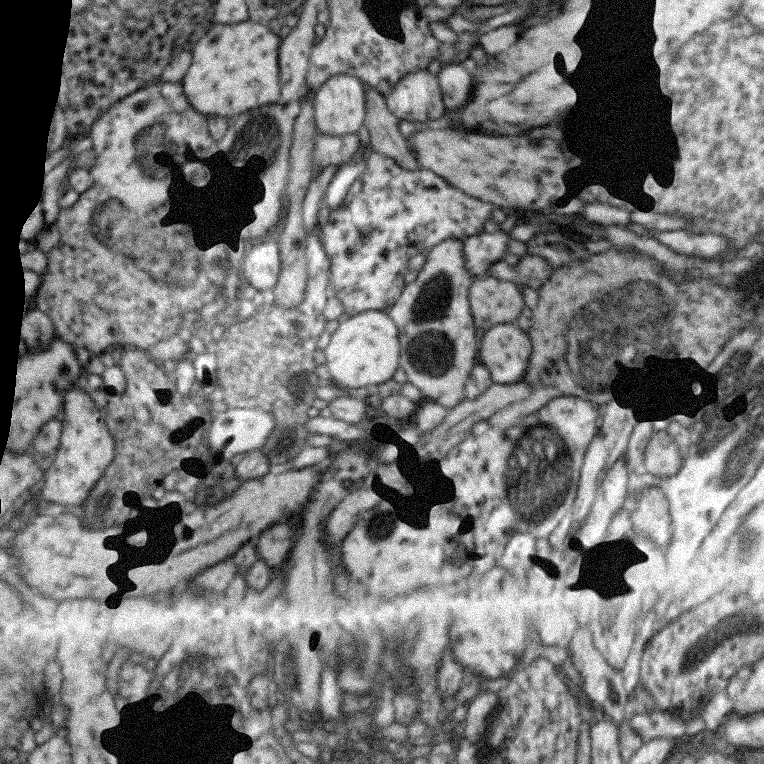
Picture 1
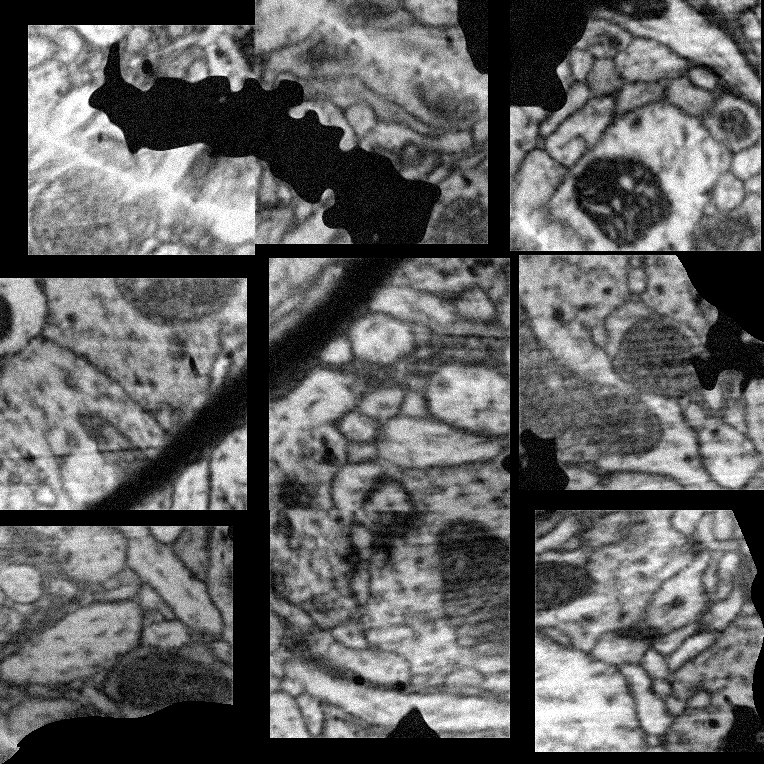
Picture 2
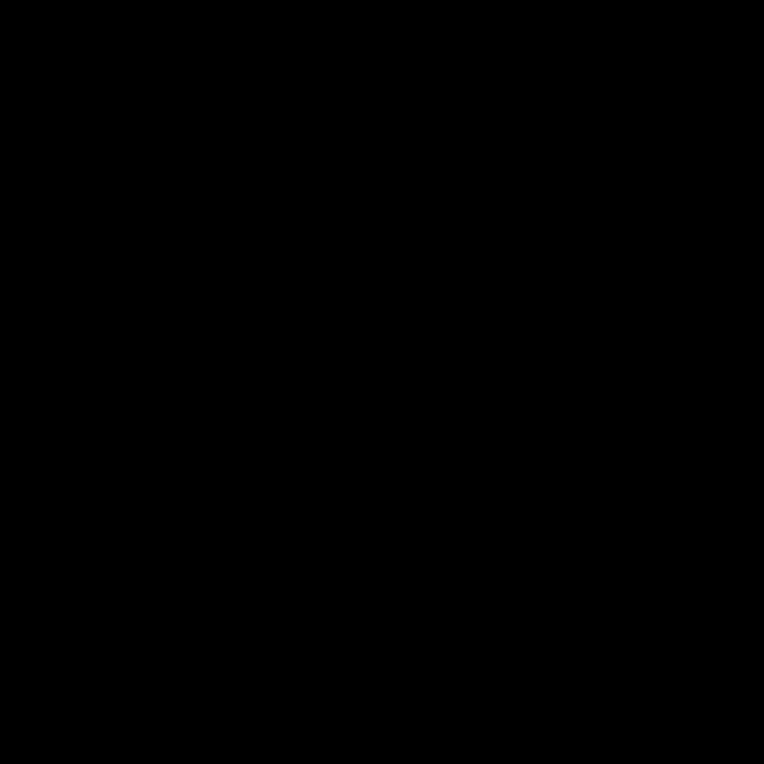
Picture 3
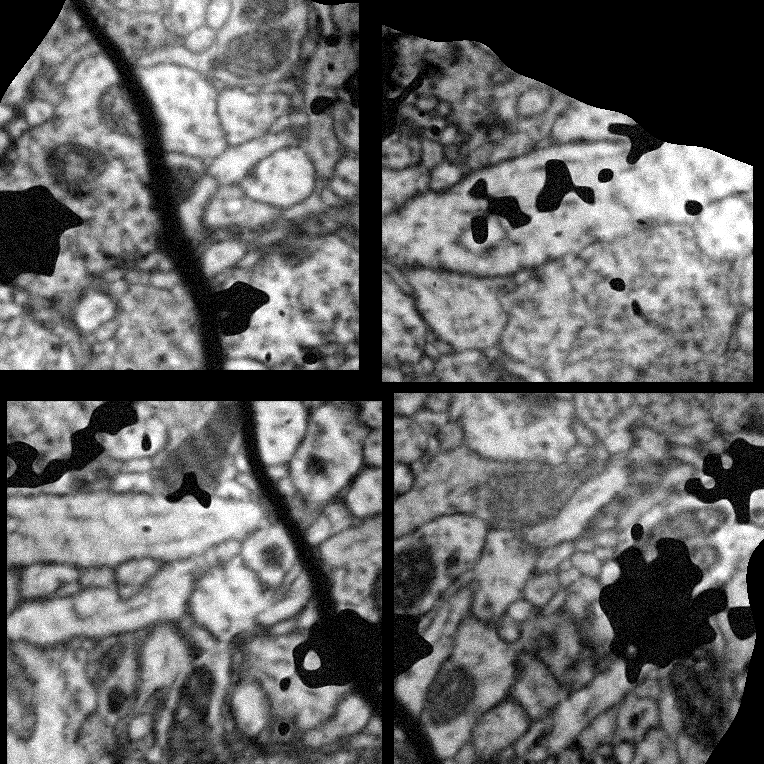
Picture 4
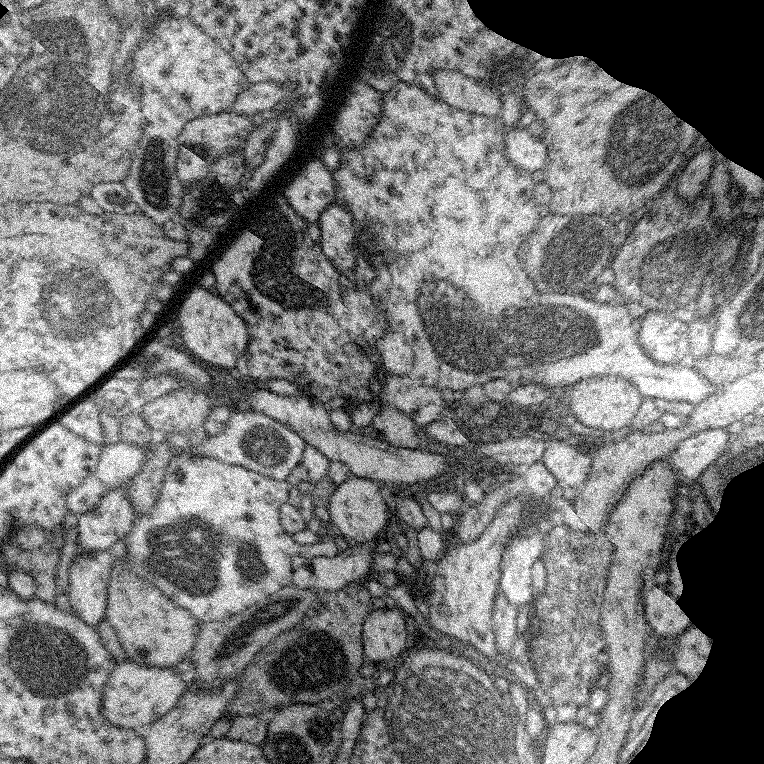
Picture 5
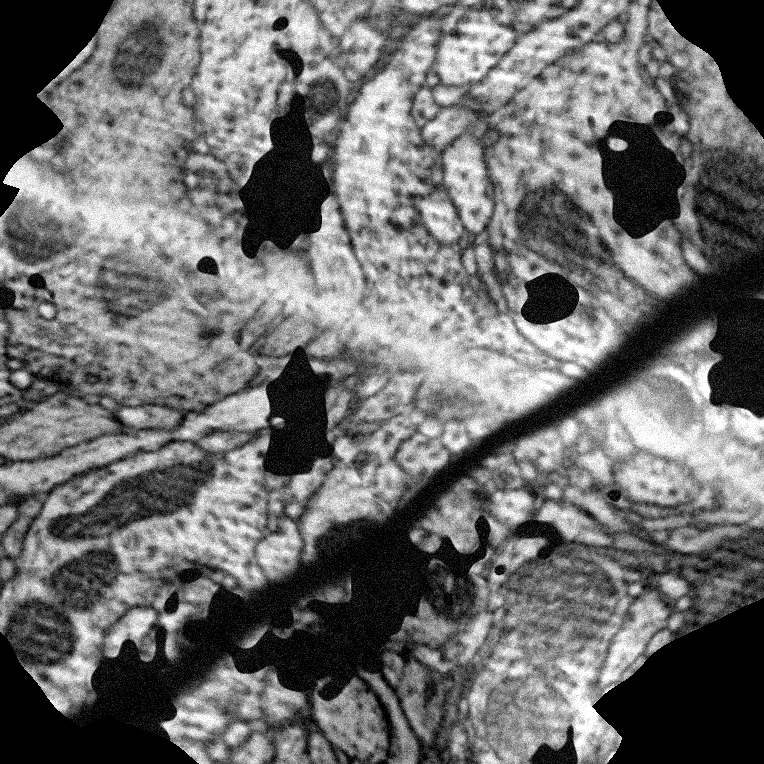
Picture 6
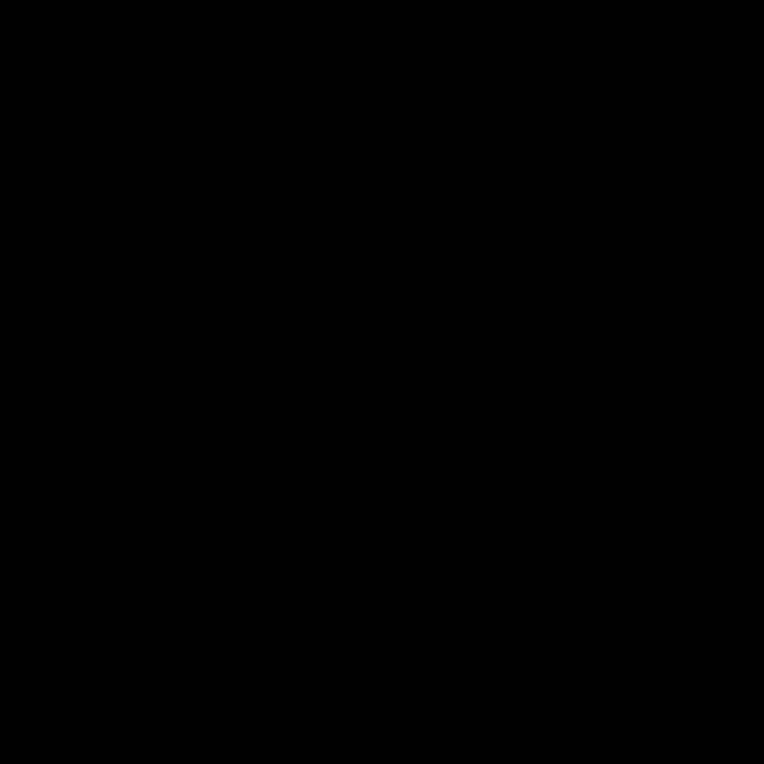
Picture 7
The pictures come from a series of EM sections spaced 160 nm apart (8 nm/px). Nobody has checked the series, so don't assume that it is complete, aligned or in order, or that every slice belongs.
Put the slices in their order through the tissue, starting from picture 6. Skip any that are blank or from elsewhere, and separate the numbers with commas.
6, 2, 5, 1, 4

